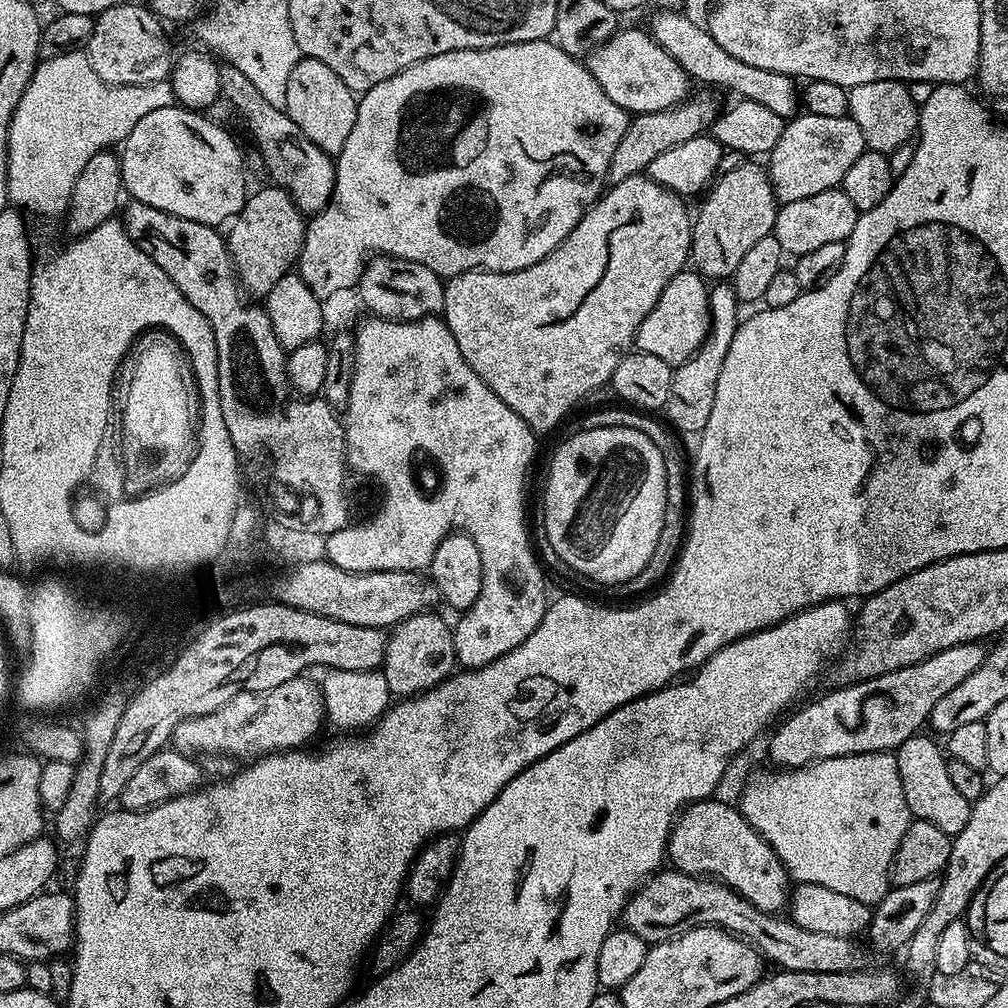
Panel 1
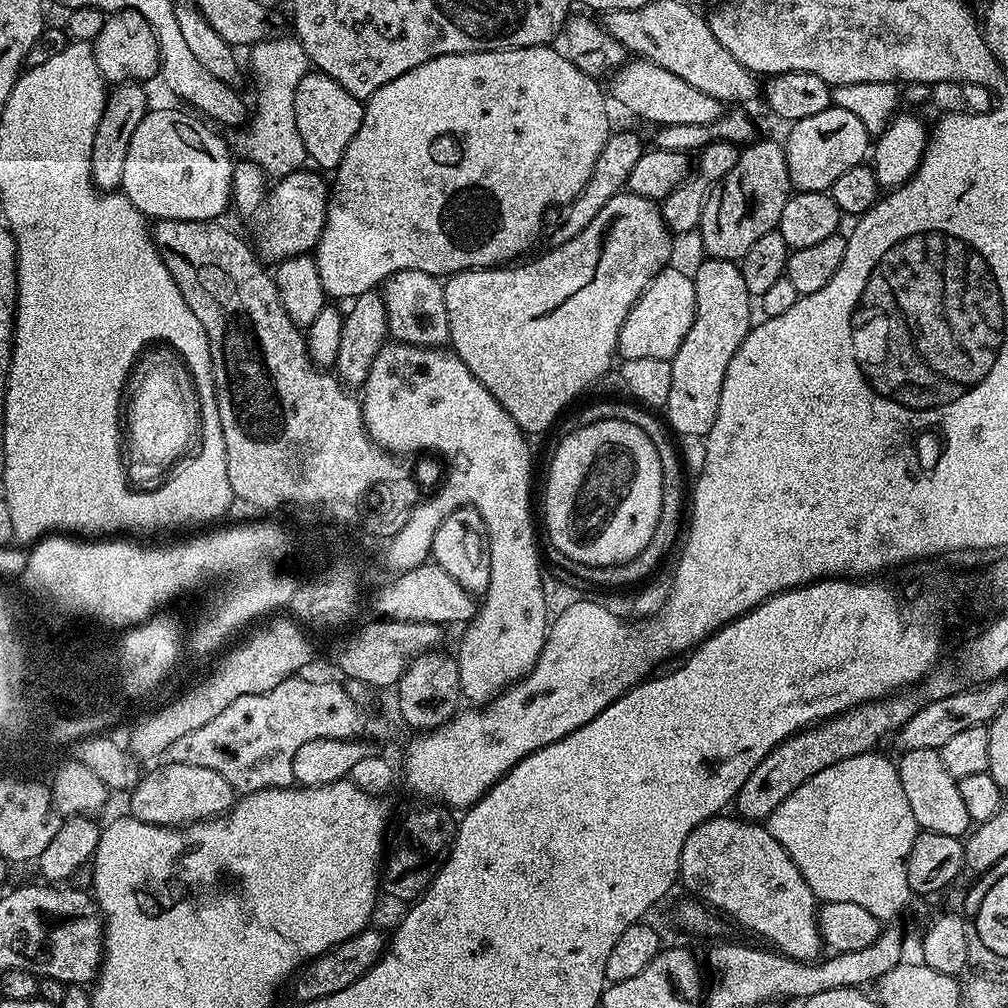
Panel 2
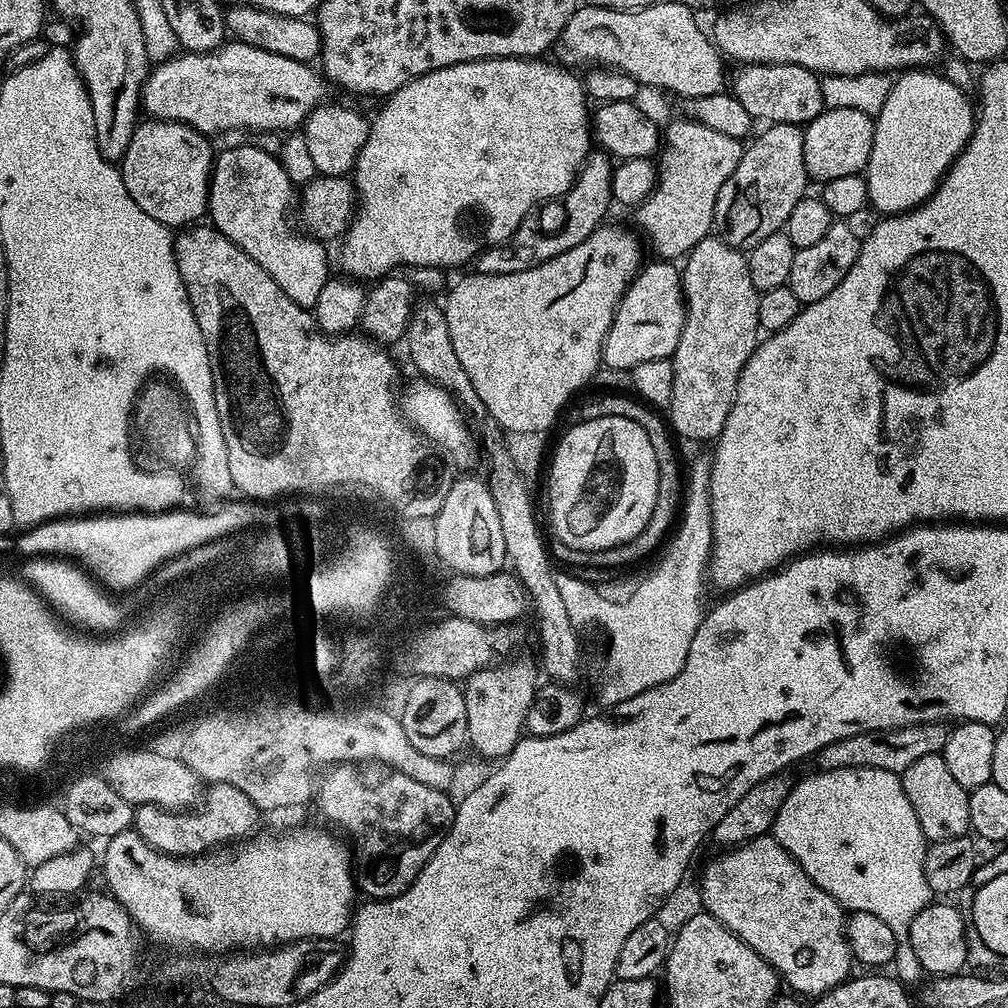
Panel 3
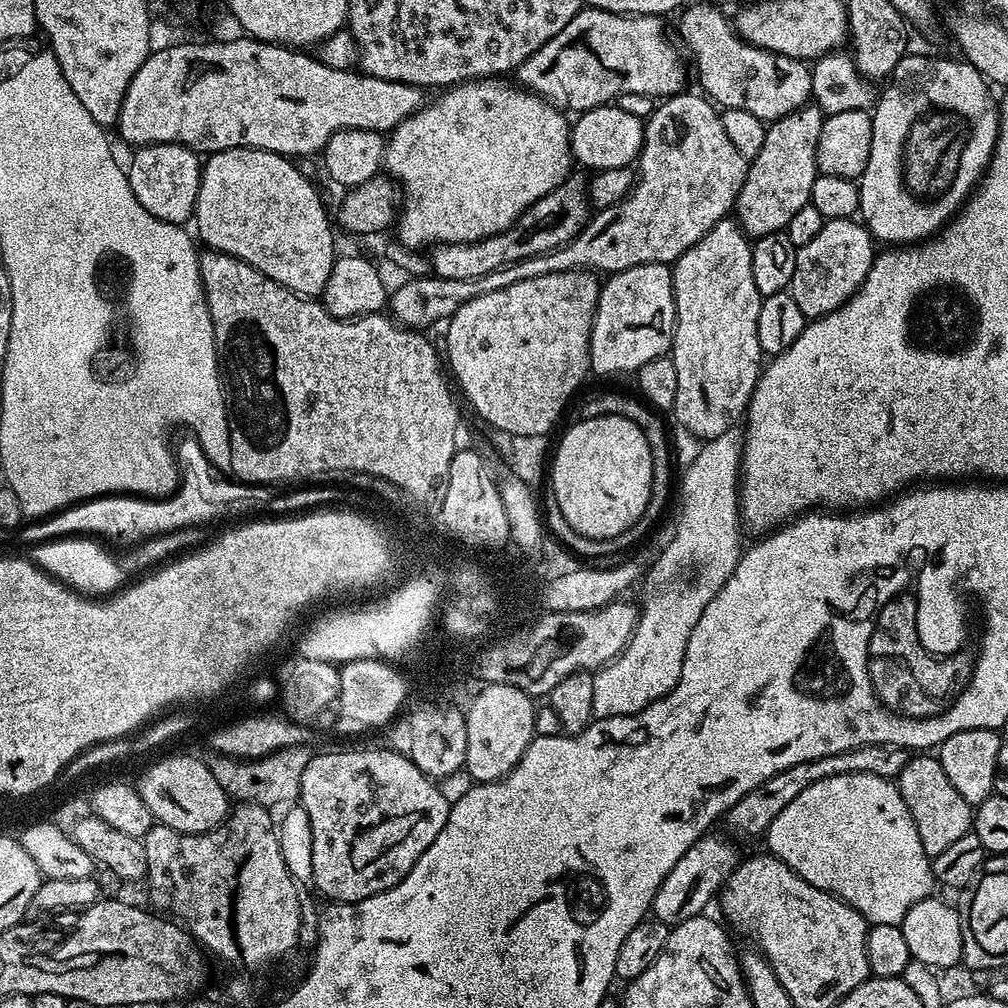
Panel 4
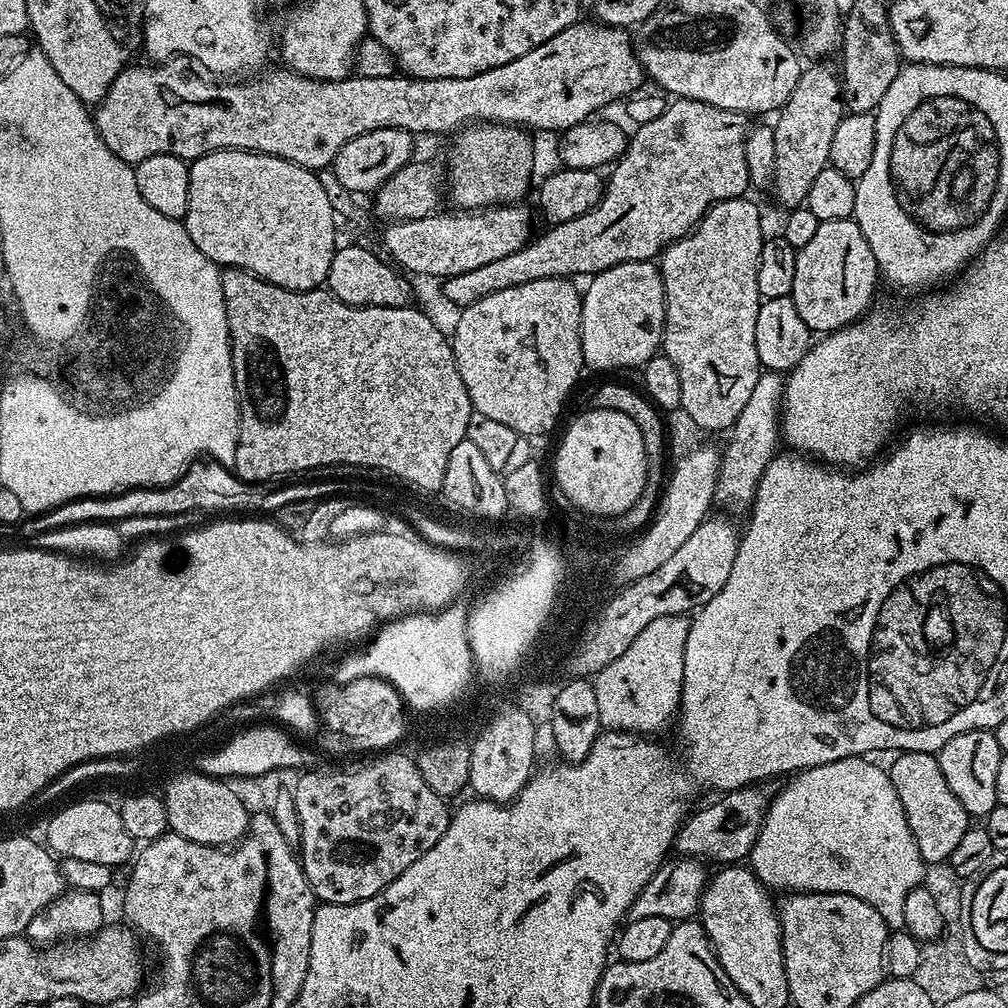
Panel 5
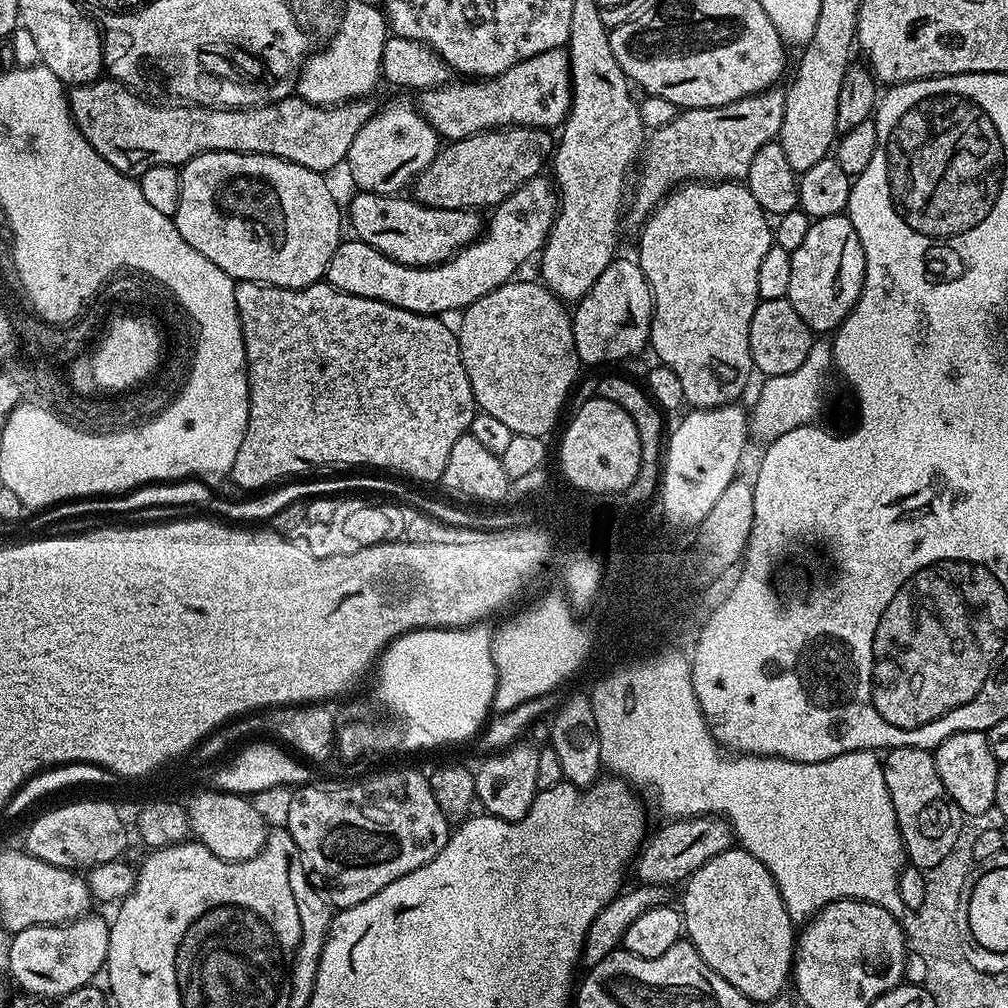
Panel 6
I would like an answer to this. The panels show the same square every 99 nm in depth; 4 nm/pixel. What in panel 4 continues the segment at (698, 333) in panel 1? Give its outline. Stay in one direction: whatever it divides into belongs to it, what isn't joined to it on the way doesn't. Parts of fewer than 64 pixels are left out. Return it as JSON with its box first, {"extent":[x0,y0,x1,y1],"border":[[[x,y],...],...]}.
{"extent":[588,264,676,376],"border":[[[643,264],[611,273],[601,283],[592,323],[588,343],[591,371],[600,376],[612,376],[615,372],[634,374],[646,362],[669,355],[675,333],[676,299],[669,265]]]}

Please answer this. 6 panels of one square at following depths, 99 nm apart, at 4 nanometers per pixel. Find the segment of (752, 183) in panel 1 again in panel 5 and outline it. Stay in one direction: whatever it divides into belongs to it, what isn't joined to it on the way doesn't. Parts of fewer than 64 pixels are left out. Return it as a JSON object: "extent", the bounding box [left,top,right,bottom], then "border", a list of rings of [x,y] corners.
{"extent":[770,62,846,210],"border":[[[824,62],[813,64],[816,64],[813,68],[805,67],[801,71],[794,94],[790,94],[784,107],[779,109],[775,117],[777,120],[774,120],[774,178],[770,188],[771,191],[776,191],[777,202],[785,204],[785,209],[788,210],[803,205],[807,201],[808,191],[810,185],[814,183],[814,178],[818,178],[818,174],[822,174],[822,170],[829,167],[830,142],[834,142],[834,130],[838,130],[838,122],[846,115],[837,69],[827,68]]]}

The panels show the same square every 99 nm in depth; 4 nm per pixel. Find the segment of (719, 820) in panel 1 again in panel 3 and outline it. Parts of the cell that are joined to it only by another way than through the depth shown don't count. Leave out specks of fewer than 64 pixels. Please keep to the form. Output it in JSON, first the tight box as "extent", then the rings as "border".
{"extent":[700,836,854,998],"border":[[[759,836],[719,854],[721,856],[710,861],[700,876],[703,911],[718,918],[726,930],[753,948],[775,970],[781,981],[793,988],[789,988],[793,993],[804,998],[815,998],[823,992],[834,990],[853,975],[854,959],[845,932],[845,909],[809,878],[806,870],[798,866],[798,862],[776,841],[775,836]]]}

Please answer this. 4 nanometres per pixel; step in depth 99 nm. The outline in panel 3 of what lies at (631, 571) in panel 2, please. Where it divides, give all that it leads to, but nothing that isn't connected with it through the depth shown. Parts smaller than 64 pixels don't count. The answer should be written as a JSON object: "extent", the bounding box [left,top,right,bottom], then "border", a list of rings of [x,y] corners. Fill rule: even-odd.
{"extent":[550,395,682,574],"border":[[[631,395],[628,396],[600,396],[597,400],[582,405],[577,410],[575,419],[582,421],[603,416],[621,416],[630,418],[630,422],[638,422],[638,426],[642,426],[642,430],[646,430],[646,434],[650,434],[650,442],[654,446],[654,454],[658,458],[658,498],[654,502],[654,514],[650,514],[650,522],[646,522],[646,530],[642,530],[642,534],[638,534],[638,538],[634,538],[622,546],[614,546],[610,550],[598,550],[597,552],[574,550],[570,546],[566,546],[566,542],[553,539],[550,544],[551,559],[557,565],[560,563],[561,569],[572,574],[587,574],[586,572],[591,568],[596,572],[616,572],[619,568],[634,567],[639,560],[646,559],[660,543],[663,545],[669,539],[682,508],[682,468],[680,472],[680,464],[676,461],[676,448],[672,445],[673,433],[659,411],[653,410],[649,405]],[[660,416],[662,421],[660,421]]]}

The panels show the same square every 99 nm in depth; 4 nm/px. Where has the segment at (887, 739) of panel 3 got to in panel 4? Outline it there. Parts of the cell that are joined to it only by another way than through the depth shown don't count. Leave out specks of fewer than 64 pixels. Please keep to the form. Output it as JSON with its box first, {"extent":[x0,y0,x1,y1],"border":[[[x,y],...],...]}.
{"extent":[726,744,910,837],"border":[[[863,744],[857,748],[823,756],[810,762],[798,762],[798,766],[790,766],[790,770],[782,770],[778,774],[774,774],[774,778],[766,778],[766,782],[762,782],[762,786],[750,790],[750,794],[743,796],[730,809],[726,823],[728,823],[729,830],[733,832],[733,834],[731,833],[733,837],[763,837],[774,822],[774,818],[778,818],[778,814],[782,814],[782,810],[786,810],[786,806],[790,802],[794,802],[794,798],[798,798],[798,794],[802,794],[802,790],[806,790],[806,786],[814,786],[814,782],[822,782],[822,778],[834,778],[838,774],[850,774],[851,772],[895,778],[899,776],[902,766],[906,766],[909,758],[910,752],[907,748],[899,748],[893,744]]]}

